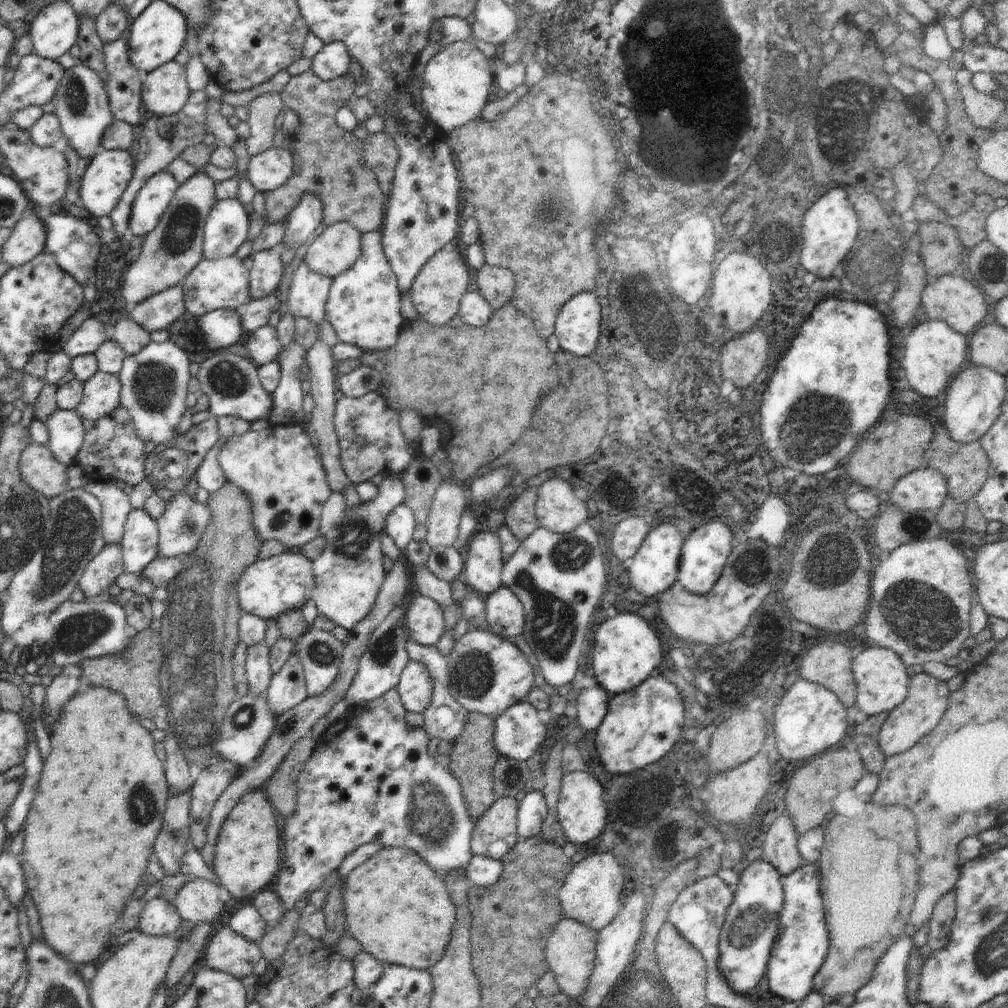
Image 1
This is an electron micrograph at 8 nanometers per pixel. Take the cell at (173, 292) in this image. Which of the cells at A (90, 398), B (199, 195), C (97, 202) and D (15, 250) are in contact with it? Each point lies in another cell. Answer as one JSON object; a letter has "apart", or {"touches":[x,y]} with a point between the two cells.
{"A":"apart","B":{"touches":[155,293]},"C":"apart","D":"apart"}

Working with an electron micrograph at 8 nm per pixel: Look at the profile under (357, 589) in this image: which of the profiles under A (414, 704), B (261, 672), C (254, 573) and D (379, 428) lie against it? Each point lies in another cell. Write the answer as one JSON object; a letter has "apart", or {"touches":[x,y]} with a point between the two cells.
{"A":"apart","B":"apart","C":{"touches":[314,580]},"D":{"touches":[393,474]}}

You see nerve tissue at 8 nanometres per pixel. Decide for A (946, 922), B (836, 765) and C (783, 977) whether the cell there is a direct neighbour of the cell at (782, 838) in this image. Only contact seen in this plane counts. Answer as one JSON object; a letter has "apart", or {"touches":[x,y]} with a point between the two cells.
{"A":"apart","B":{"touches":[792,822]},"C":{"touches":[793,871]}}

